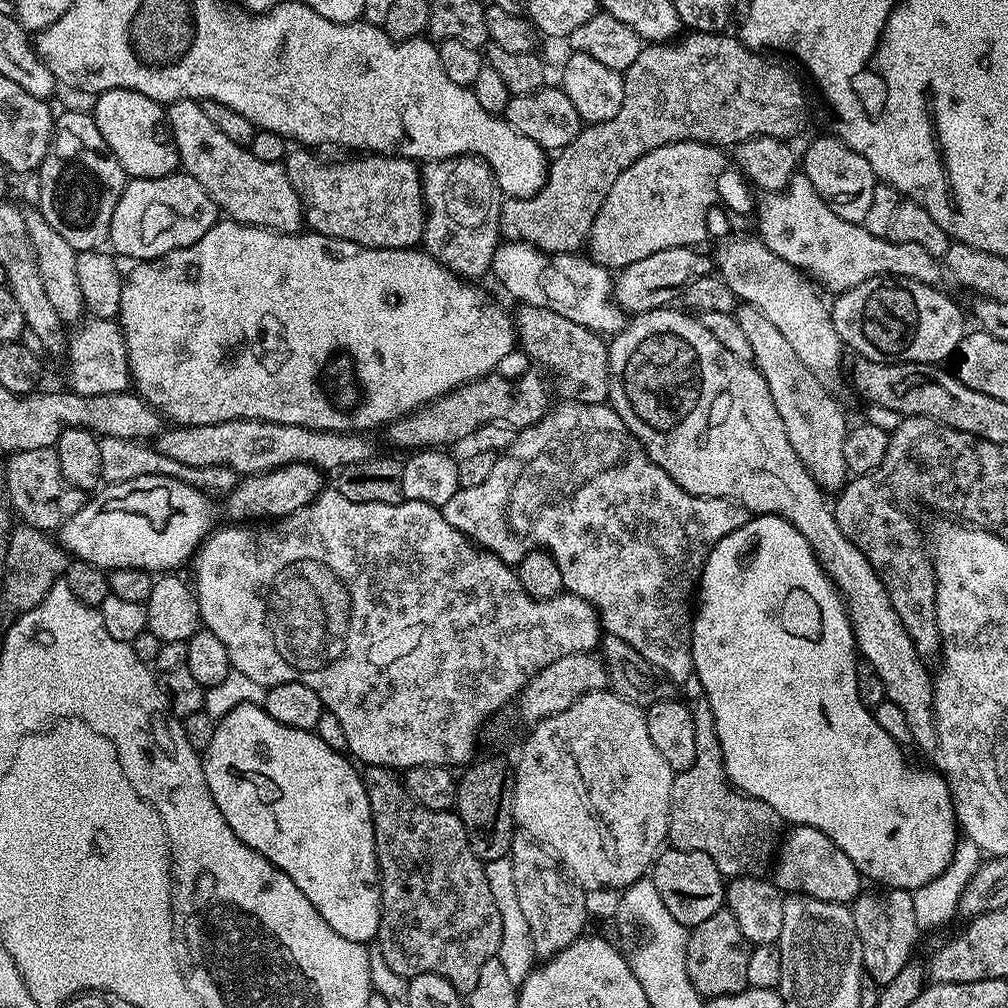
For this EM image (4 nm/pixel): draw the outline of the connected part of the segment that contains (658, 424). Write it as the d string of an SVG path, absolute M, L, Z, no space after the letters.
M665 306L633 315L625 323L624 331L611 337L608 344L608 365L612 375L608 391L610 407L616 411L618 418L622 418L633 438L646 449L648 457L662 466L662 470L666 470L666 474L682 486L682 490L691 496L735 500L749 513L782 518L790 522L790 526L794 526L806 542L810 542L810 550L814 550L824 573L844 597L844 608L852 623L852 640L859 655L874 666L874 670L878 670L887 699L901 707L902 714L906 714L911 743L920 748L935 749L933 673L930 668L928 672L924 665L927 664L925 657L914 650L914 642L910 634L906 634L902 618L898 618L898 613L894 611L890 594L886 594L886 586L882 586L882 578L874 574L874 566L866 562L866 554L862 554L862 550L858 550L858 546L842 534L829 497L814 482L806 466L802 466L798 454L794 454L794 446L790 446L790 438L786 438L786 426L782 426L782 418L778 418L778 410L774 410L774 398L770 398L766 378L762 378L751 363L734 358L734 354L730 354L730 350L726 350L726 346L722 346L722 342L718 342L706 326L702 326L699 318L677 308Z

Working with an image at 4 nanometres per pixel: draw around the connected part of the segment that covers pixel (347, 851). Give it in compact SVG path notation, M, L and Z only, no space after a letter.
M258 704L235 706L225 716L217 719L214 738L210 738L210 746L207 752L203 753L202 763L206 774L206 786L210 786L210 794L218 806L218 810L222 810L222 818L226 818L230 830L234 830L234 834L238 834L242 843L265 856L274 866L281 868L296 883L298 890L302 890L302 894L306 894L306 898L310 898L310 902L318 910L318 914L322 914L322 918L326 918L330 930L334 930L350 942L358 942L362 945L375 941L380 925L380 868L376 865L376 839L374 838L370 798L366 798L364 778L358 771L357 765L344 752L336 752L330 746L326 746L326 742L322 742L322 738L317 736L315 731L307 732L290 726L282 726L282 722L274 722L274 718L270 718L270 714Z

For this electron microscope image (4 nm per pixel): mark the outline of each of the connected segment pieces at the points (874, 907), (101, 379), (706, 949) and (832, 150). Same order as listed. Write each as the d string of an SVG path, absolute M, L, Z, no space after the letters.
M880 886L875 890L877 892L861 891L850 907L854 926L860 929L864 942L867 975L883 986L898 978L898 970L913 959L912 951L916 948L916 939L922 936L922 929L914 918L914 898L909 889Z
M88 318L83 321L83 324L84 328L77 327L75 329L77 332L73 336L71 333L66 340L67 387L77 392L79 396L105 396L115 392L129 391L130 369L124 329L116 320Z
M722 907L706 922L698 922L688 933L688 953L686 970L694 990L701 998L738 994L748 987L746 966L750 963L750 945L748 939L738 930L738 922L729 908Z
M835 135L820 136L805 150L804 156L802 152L802 172L803 175L810 178L810 182L814 182L814 190L818 190L818 194L822 194L826 206L830 206L830 210L834 210L834 214L838 214L838 218L851 224L863 225L878 178L874 174L870 162L866 162L866 158L862 158L862 154L850 150L850 146L846 146L843 140Z

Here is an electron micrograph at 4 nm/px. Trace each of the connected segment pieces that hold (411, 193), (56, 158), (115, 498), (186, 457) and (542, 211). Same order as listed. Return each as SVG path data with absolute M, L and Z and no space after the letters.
M304 146L295 150L282 163L304 207L304 224L311 231L367 248L415 248L423 241L426 213L417 161L364 154L361 160L345 164L316 164L315 151Z
M87 111L64 112L55 117L50 146L38 169L41 176L41 216L70 242L77 254L94 252L108 244L110 218L122 198L126 183L123 166L114 158L98 130L96 120Z
M143 476L117 484L108 482L95 494L89 495L78 514L62 525L58 540L63 544L64 551L75 559L85 560L105 570L141 568L153 574L168 574L180 570L176 568L182 567L188 559L188 562L191 561L213 531L212 500L213 497L203 488L195 488L173 476Z
M231 420L206 426L168 427L155 437L154 447L158 454L174 458L174 462L186 462L186 466L197 470L216 470L221 464L224 467L221 469L231 470L241 477L257 476L259 472L269 472L287 464L313 464L315 468L332 474L368 460L374 454L374 448L367 440L369 437L364 434L319 432L297 424L279 424L269 420Z
M694 31L684 35L675 42L652 42L641 47L634 66L622 73L624 97L618 114L601 124L581 127L578 135L551 157L546 182L533 196L508 198L501 203L500 234L505 241L532 244L543 252L575 253L585 247L591 236L594 218L618 174L650 154L650 150L683 140L735 146L756 136L773 136L788 142L807 126L808 100L804 88L780 65L783 63L751 52L735 35Z

